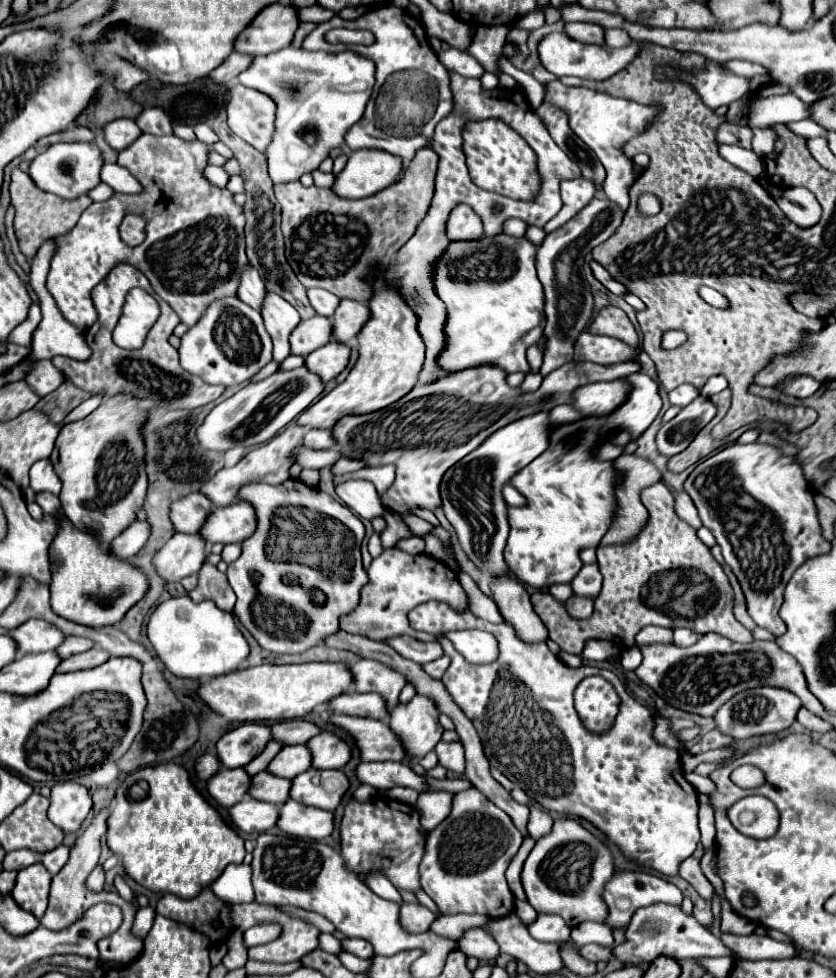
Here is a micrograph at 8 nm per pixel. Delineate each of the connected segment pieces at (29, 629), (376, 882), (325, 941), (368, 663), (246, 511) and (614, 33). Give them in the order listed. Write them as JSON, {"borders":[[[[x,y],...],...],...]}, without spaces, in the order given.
{"borders":[[[[29,619],[21,627],[13,629],[11,637],[19,645],[19,655],[51,651],[51,649],[57,649],[65,641],[65,633],[61,629],[41,619]]],[[[374,871],[368,875],[366,882],[368,887],[378,896],[395,901],[400,905],[403,904],[404,901],[399,891],[383,874]]],[[[323,933],[319,937],[319,949],[327,951],[327,953],[333,953],[333,955],[339,955],[343,951],[341,941],[337,937],[333,937],[333,935],[327,935],[327,933]]],[[[361,659],[355,665],[351,665],[351,671],[355,677],[353,691],[381,693],[385,697],[389,709],[393,709],[397,705],[399,693],[407,683],[405,675],[393,671],[391,667],[385,667],[385,663],[379,663],[375,659]]],[[[237,501],[229,507],[217,507],[205,527],[199,531],[209,543],[243,543],[257,529],[255,507],[249,501]]],[[[607,29],[607,45],[609,47],[627,47],[633,41],[629,39],[629,35],[621,29]]]]}

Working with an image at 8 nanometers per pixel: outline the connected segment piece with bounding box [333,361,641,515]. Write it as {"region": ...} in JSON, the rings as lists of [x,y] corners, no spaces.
{"region":[[[569,361],[557,371],[551,371],[537,391],[523,393],[505,383],[507,373],[501,371],[501,367],[481,365],[457,371],[455,375],[437,379],[429,385],[417,385],[409,395],[387,409],[359,417],[345,417],[337,423],[333,435],[341,445],[343,455],[365,459],[369,467],[387,463],[397,467],[395,483],[381,495],[387,509],[401,515],[407,515],[411,507],[437,509],[441,505],[439,485],[445,471],[475,451],[475,447],[479,447],[493,431],[499,431],[525,415],[537,411],[549,413],[557,405],[571,405],[573,391],[587,383],[621,379],[639,369],[639,361],[619,363],[613,367]]]}

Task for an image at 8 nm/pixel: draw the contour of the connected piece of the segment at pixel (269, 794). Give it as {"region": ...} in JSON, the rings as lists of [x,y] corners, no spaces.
{"region":[[[263,771],[263,773],[259,773],[259,775],[253,777],[249,795],[255,797],[255,799],[259,799],[259,801],[283,805],[289,799],[291,785],[293,785],[291,779],[277,777],[277,775],[269,773],[269,771]]]}

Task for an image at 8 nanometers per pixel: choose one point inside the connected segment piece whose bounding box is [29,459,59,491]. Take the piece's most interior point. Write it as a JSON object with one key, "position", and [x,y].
{"position":[42,470]}

